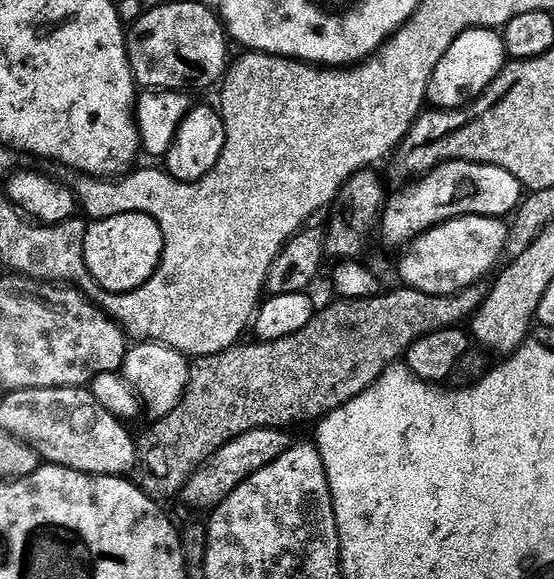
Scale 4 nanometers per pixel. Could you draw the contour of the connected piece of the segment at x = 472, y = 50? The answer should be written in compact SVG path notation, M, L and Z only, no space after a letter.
M472 28L468 32L461 32L428 80L427 103L436 110L455 110L471 104L492 85L505 63L504 37L499 31Z

